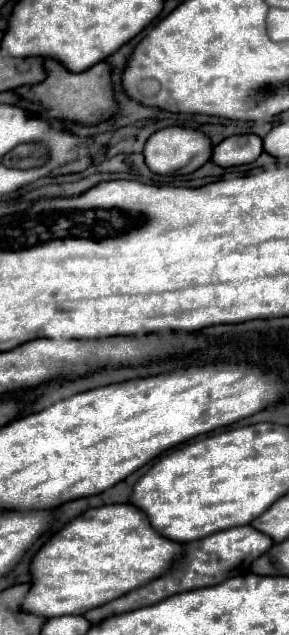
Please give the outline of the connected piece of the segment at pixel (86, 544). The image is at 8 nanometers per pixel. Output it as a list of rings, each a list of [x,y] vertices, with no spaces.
[[[113,504],[89,508],[55,532],[31,558],[31,590],[21,608],[43,618],[85,614],[147,584],[153,576],[161,576],[169,560],[177,556],[177,548],[181,544],[153,532],[147,516],[135,506]]]

